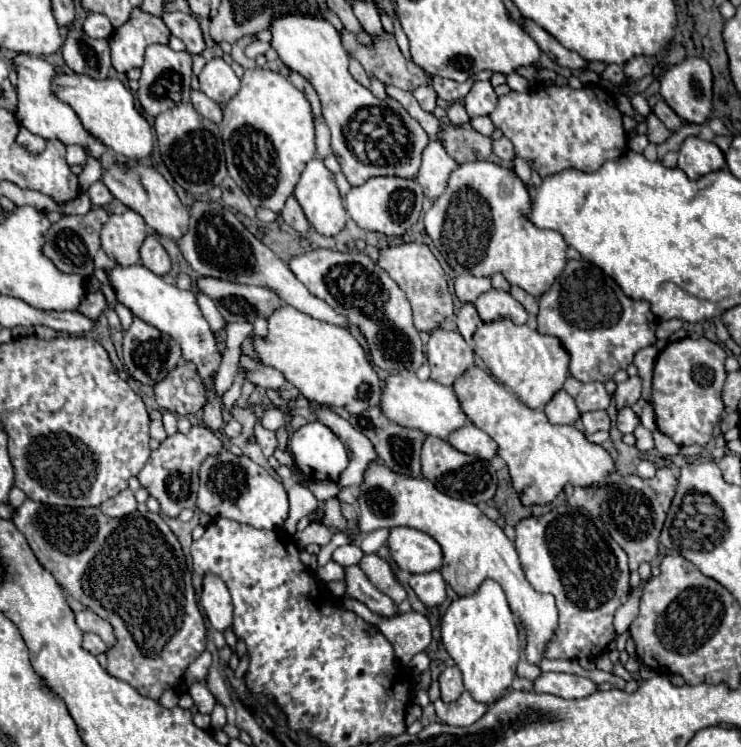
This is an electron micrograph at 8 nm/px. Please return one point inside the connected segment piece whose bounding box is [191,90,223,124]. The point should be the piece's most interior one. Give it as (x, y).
(205, 106)

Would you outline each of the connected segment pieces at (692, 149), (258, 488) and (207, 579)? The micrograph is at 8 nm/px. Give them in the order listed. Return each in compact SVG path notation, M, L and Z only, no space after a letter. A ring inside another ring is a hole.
M691 136L679 148L677 166L687 174L689 180L697 180L713 170L725 168L725 156L713 142Z
M223 450L219 456L209 456L201 466L197 506L211 518L223 516L253 528L279 528L289 514L289 502L283 484L251 458L235 456L229 450Z
M207 572L203 576L199 600L215 630L223 632L227 626L231 626L233 602L231 602L231 594L229 594L225 582L219 576L215 576L211 572Z

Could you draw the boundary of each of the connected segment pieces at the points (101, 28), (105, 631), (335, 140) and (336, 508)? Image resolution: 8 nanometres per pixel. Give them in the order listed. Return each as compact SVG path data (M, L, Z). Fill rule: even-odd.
M89 12L87 14L87 20L83 24L83 30L91 38L109 38L113 34L113 26L111 26L109 18L105 14L95 14L95 12Z
M83 610L83 612L75 614L75 620L77 620L77 626L79 626L83 632L93 632L93 634L97 634L109 648L113 648L113 646L117 644L117 638L115 638L115 634L113 634L113 626L111 626L107 620L99 618L95 612Z
M283 14L271 22L271 46L283 64L311 82L323 104L323 118L331 130L331 148L351 186L363 184L369 176L405 176L415 178L421 164L421 148L429 136L407 110L393 98L381 100L361 86L347 70L349 56L341 46L339 32L321 16ZM381 108L383 112L359 112Z
M331 498L325 502L325 514L323 514L321 522L323 522L323 526L327 526L333 532L347 528L347 520L341 514L341 506L339 506L337 498Z

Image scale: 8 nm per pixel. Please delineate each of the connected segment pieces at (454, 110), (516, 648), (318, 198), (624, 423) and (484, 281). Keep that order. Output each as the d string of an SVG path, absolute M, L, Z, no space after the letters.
M453 102L451 104L451 108L447 110L447 118L449 118L449 122L453 126L463 126L463 124L469 122L469 116L467 116L467 112L465 112L465 108L463 108L461 102Z
M483 580L473 594L453 600L441 618L441 638L463 674L465 688L475 700L495 702L511 686L521 658L521 644L517 638L515 616L497 582Z
M315 158L305 166L293 196L319 234L335 236L343 230L347 214L335 184L335 176L327 170L323 160Z
M625 406L625 408L617 410L617 428L619 428L619 432L623 432L623 434L633 432L637 424L639 424L639 418L635 416L635 412L631 408Z
M463 272L455 278L455 294L461 302L475 302L479 294L491 288L491 278L477 278L469 272Z

